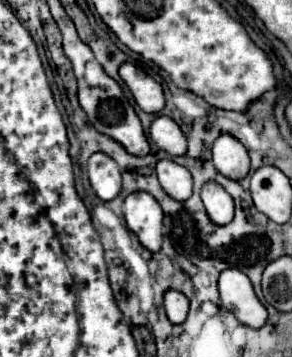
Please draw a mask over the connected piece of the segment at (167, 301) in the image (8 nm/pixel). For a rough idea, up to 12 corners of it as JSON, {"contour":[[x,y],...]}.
{"contour":[[182,291],[164,293],[164,309],[172,323],[182,323],[190,301]]}

